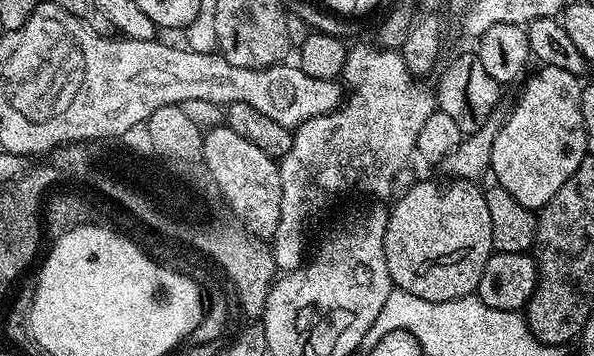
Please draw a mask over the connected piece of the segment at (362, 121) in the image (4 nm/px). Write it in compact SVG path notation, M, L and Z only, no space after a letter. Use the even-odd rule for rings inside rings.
M380 44L374 46L357 46L349 50L349 55L345 61L345 67L341 73L344 89L347 91L347 97L344 99L343 105L331 111L330 114L323 116L315 116L311 120L307 120L302 126L293 130L293 143L291 144L291 152L287 152L287 156L279 159L279 169L281 172L281 207L279 208L279 228L273 233L271 245L273 250L274 262L278 271L288 272L297 270L306 261L307 250L305 254L305 229L309 226L309 221L320 212L325 206L325 194L366 194L369 198L377 198L373 200L385 200L389 193L393 190L393 181L401 174L401 169L409 162L409 157L414 157L417 141L419 140L419 128L423 128L423 124L427 124L427 116L431 116L435 109L435 94L432 89L424 90L424 85L418 84L413 73L407 68L407 64L403 60L403 56L396 49L386 48Z

